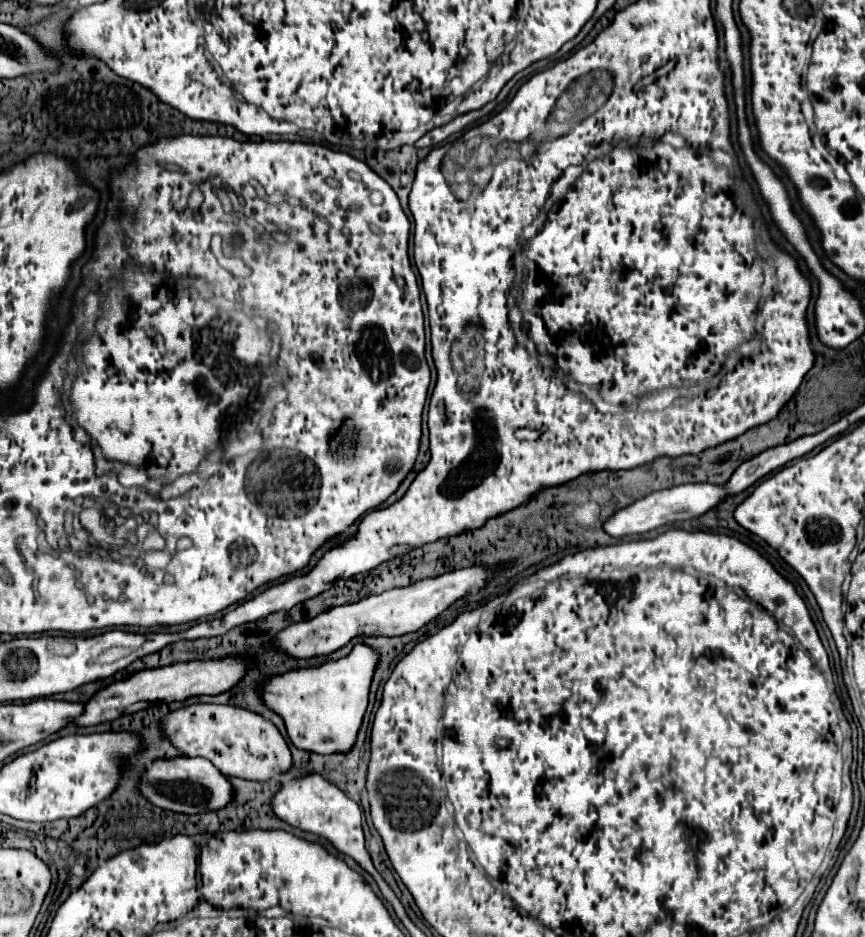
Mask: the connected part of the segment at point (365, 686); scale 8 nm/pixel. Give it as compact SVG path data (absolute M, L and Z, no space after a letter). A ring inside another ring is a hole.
M356 644L346 658L336 662L326 662L318 668L294 668L260 682L262 702L284 720L290 742L296 748L318 754L348 752L368 706L376 664L378 654L366 644Z

